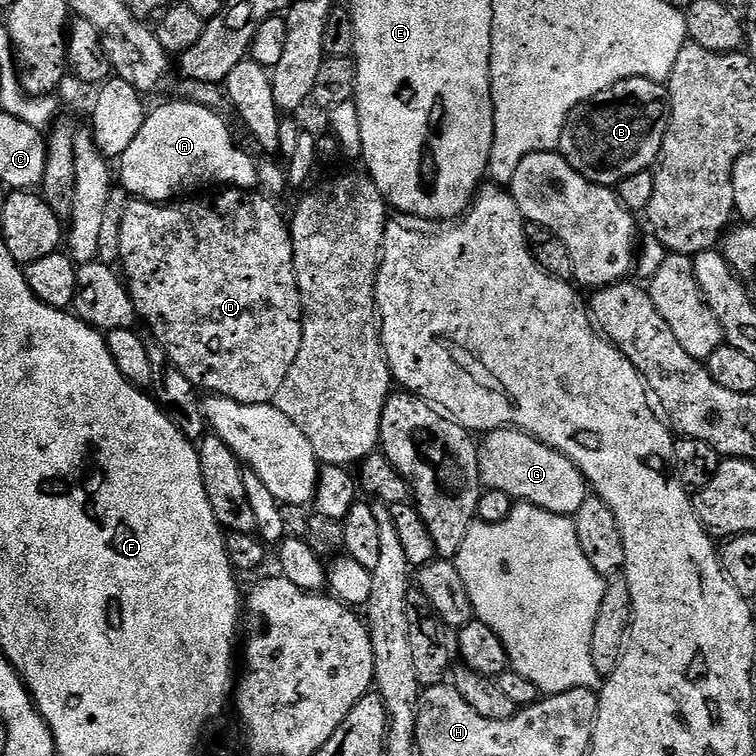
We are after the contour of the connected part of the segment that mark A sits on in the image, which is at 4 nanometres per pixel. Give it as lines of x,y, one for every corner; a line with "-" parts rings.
164,104
153,112
151,109
145,115
138,138
130,142
123,156
119,157
118,164
119,187
123,188
129,197
153,202
172,202
185,194
192,194
195,188
206,187
207,184
220,184
216,186
231,186
245,190
255,189
258,184
257,161
252,161
236,145
227,124
216,113
200,104

